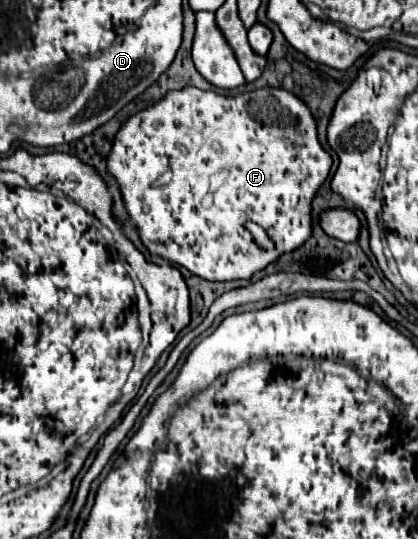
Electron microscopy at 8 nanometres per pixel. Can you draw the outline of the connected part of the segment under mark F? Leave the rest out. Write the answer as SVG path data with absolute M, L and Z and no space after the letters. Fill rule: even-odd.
M187 86L179 92L169 92L165 98L161 98L157 104L153 104L147 110L141 110L133 118L129 118L121 130L115 136L115 144L111 150L111 156L107 160L109 172L117 178L121 184L123 200L127 206L129 216L133 218L135 226L139 228L139 236L143 244L149 248L149 252L167 258L173 264L185 266L189 272L205 278L205 280L237 280L237 278L251 278L257 270L263 270L267 264L277 260L283 252L299 248L309 236L311 236L311 200L317 192L317 188L323 184L323 180L329 174L331 168L331 156L321 148L317 140L317 126L311 118L309 108L291 92L287 90L275 90L275 88L261 88L249 94L239 96L221 96L215 92L203 92L199 88ZM245 222L255 222L263 226L267 236L273 240L273 250L263 250L253 242L253 236L243 228Z

